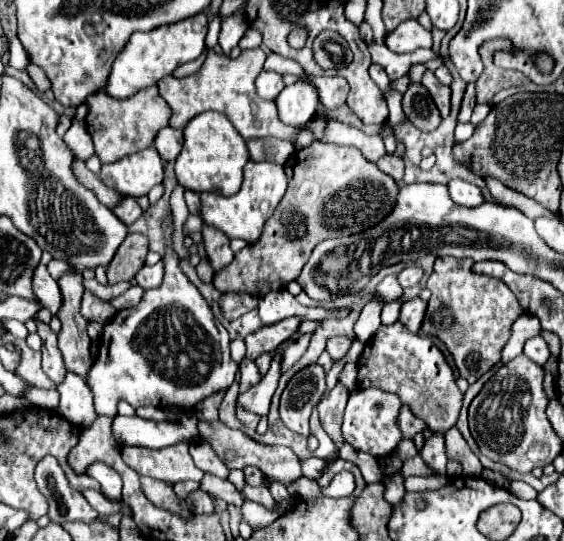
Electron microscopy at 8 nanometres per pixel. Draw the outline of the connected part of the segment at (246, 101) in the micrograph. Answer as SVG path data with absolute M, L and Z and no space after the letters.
M261 48L243 50L239 58L229 58L229 56L223 56L223 54L217 54L207 49L206 60L195 74L191 74L187 78L173 78L173 76L161 78L161 82L157 82L157 86L159 86L159 94L173 110L171 126L183 128L197 114L215 110L215 112L225 114L243 138L275 136L285 142L293 142L293 138L301 130L309 130L315 140L321 140L325 134L325 126L327 126L327 120L323 116L315 116L309 122L305 122L305 126L293 128L279 120L277 106L273 100L263 100L257 96L255 78L263 70L263 62L265 62L265 52Z

